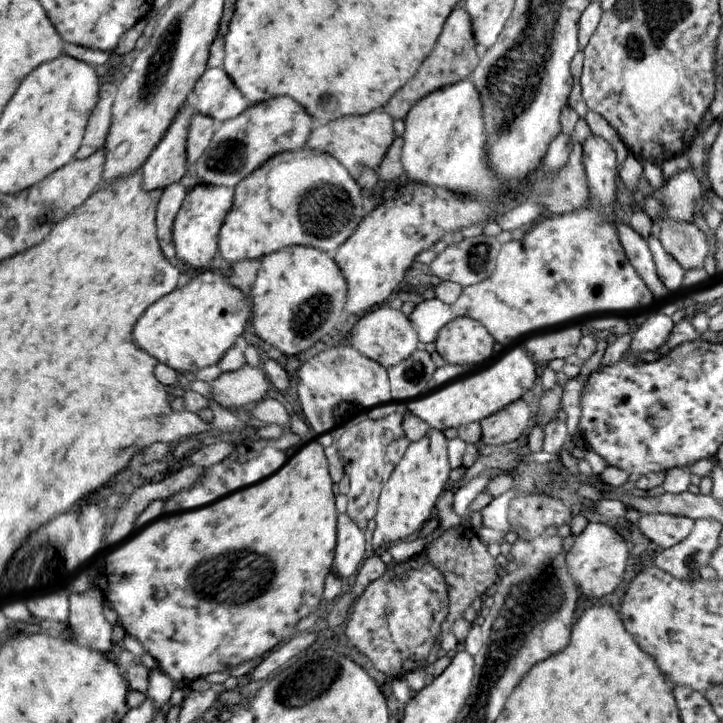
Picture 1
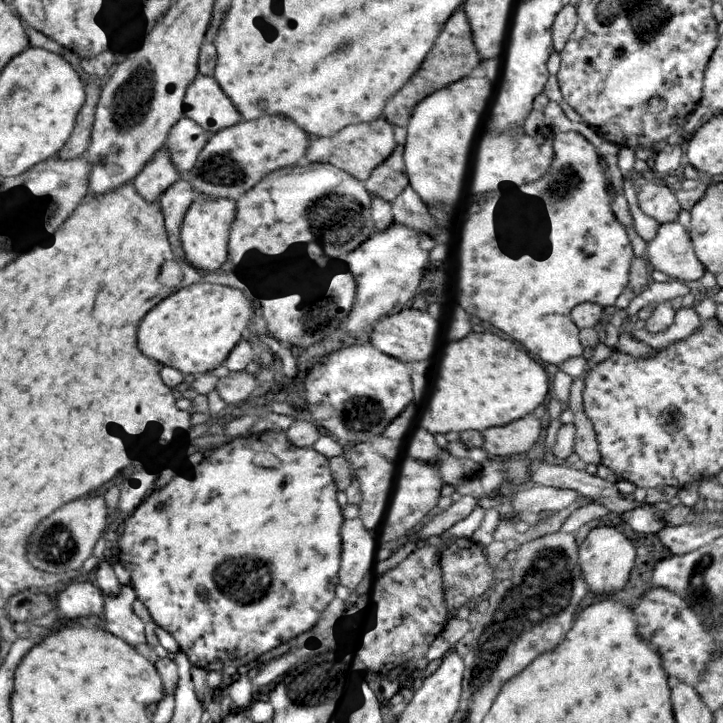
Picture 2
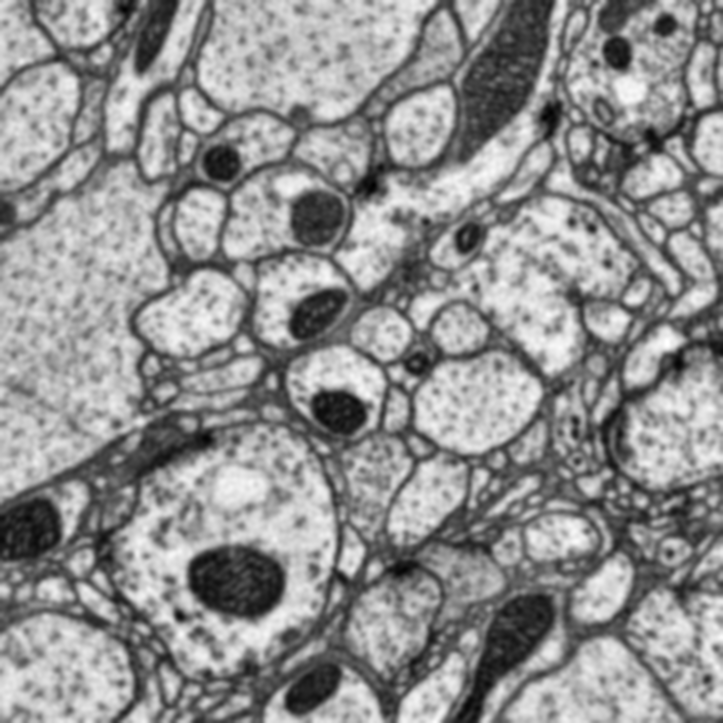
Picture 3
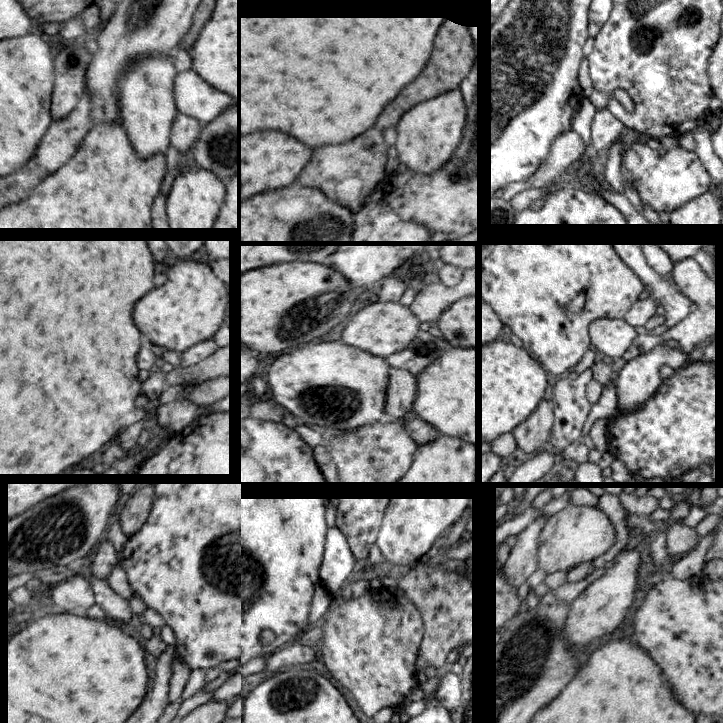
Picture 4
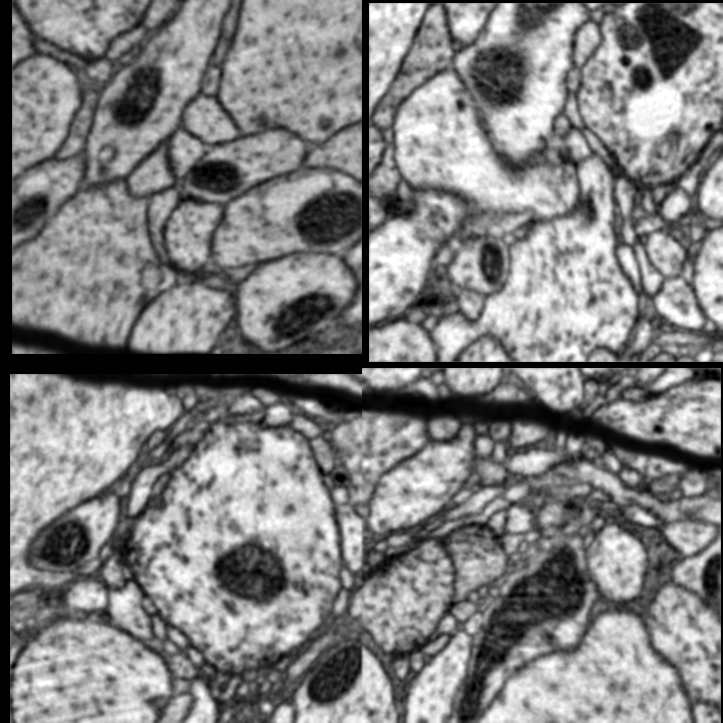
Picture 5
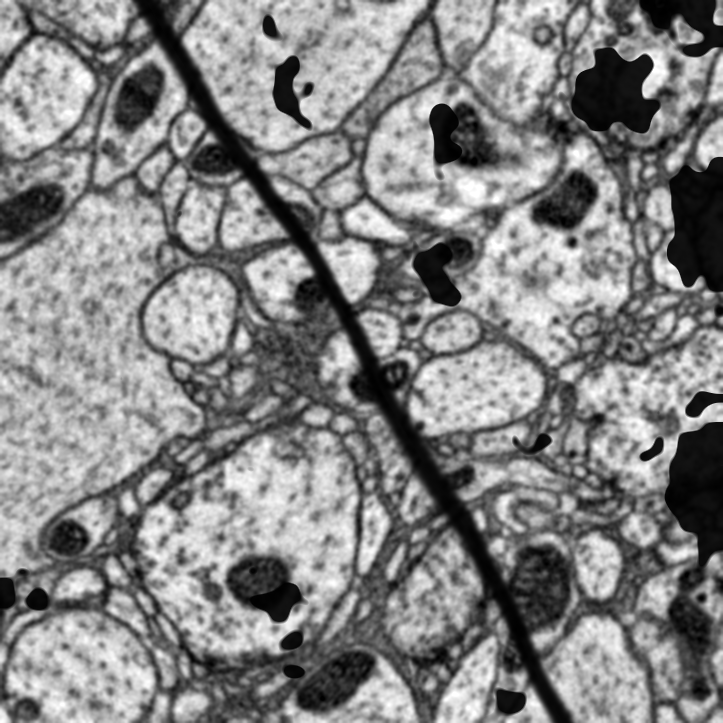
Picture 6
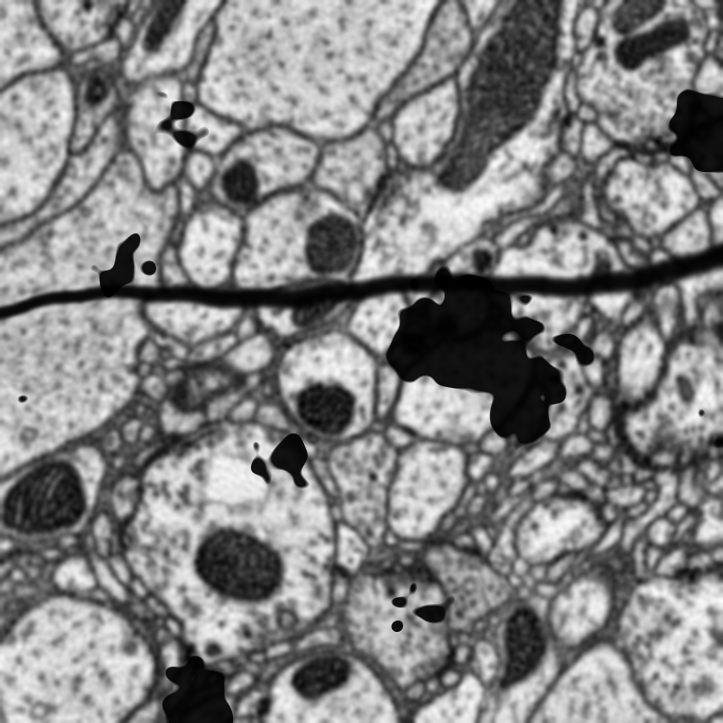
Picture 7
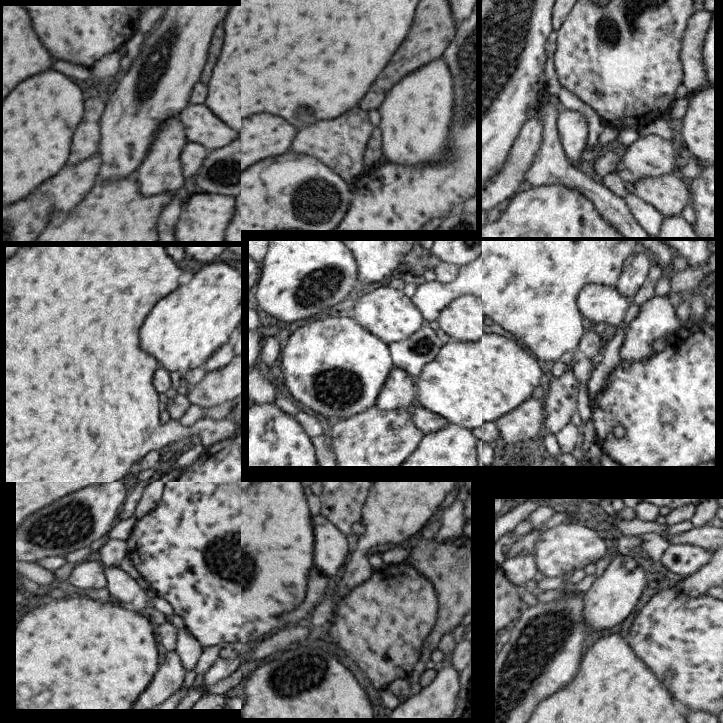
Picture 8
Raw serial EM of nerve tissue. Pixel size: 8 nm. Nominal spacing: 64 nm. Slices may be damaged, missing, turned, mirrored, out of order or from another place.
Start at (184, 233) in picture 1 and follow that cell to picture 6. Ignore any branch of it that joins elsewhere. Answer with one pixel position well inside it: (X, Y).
(196, 219)

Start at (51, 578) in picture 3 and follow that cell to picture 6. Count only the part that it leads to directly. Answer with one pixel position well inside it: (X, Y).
(73, 587)

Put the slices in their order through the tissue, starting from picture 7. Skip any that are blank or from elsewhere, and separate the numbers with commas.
7, 4, 3, 8, 1, 5, 2, 6

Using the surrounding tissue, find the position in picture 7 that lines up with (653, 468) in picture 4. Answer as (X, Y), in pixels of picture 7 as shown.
(662, 459)

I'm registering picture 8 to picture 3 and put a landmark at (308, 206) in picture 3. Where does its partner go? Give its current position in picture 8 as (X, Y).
(307, 190)

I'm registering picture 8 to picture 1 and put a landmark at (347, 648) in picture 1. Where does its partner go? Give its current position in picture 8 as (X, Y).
(336, 648)

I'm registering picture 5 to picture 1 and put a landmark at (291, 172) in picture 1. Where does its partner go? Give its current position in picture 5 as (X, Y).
(291, 190)

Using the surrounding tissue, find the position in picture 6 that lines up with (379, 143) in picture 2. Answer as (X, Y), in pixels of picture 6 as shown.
(336, 153)

